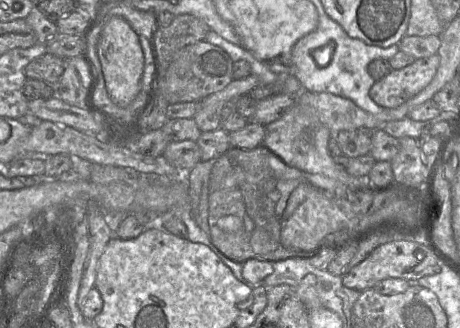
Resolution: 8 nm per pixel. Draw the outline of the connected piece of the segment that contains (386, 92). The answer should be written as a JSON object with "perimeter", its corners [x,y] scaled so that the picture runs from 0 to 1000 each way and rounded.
{"perimeter":[[[954,171],[904,180],[872,210],[815,247],[802,274],[807,302],[833,329],[861,329],[913,284],[943,238]]]}

